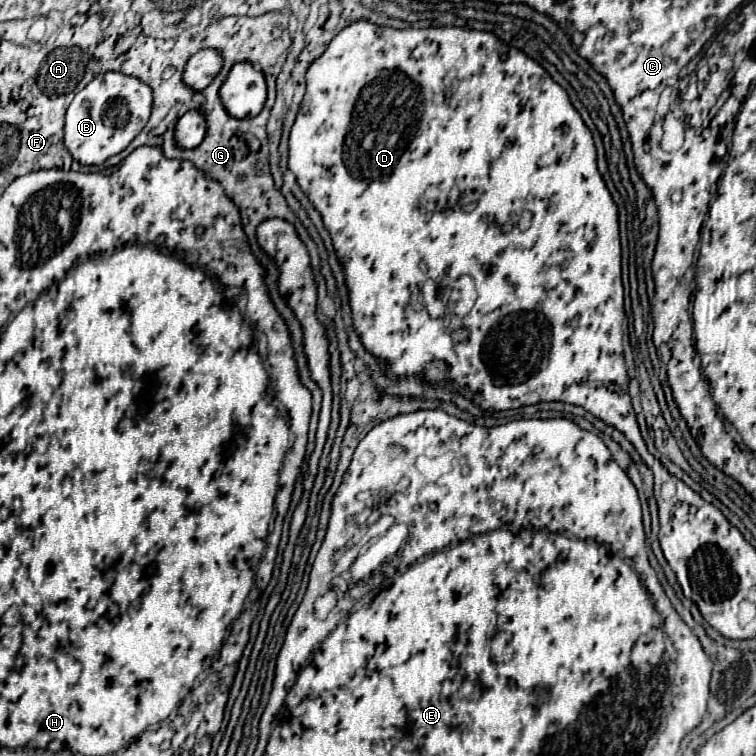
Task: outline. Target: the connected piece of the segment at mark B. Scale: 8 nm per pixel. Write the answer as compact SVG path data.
M106 72L96 76L84 90L80 90L66 112L64 126L64 146L80 164L102 164L114 154L120 154L146 126L152 112L152 88L134 76L126 76L120 72Z

